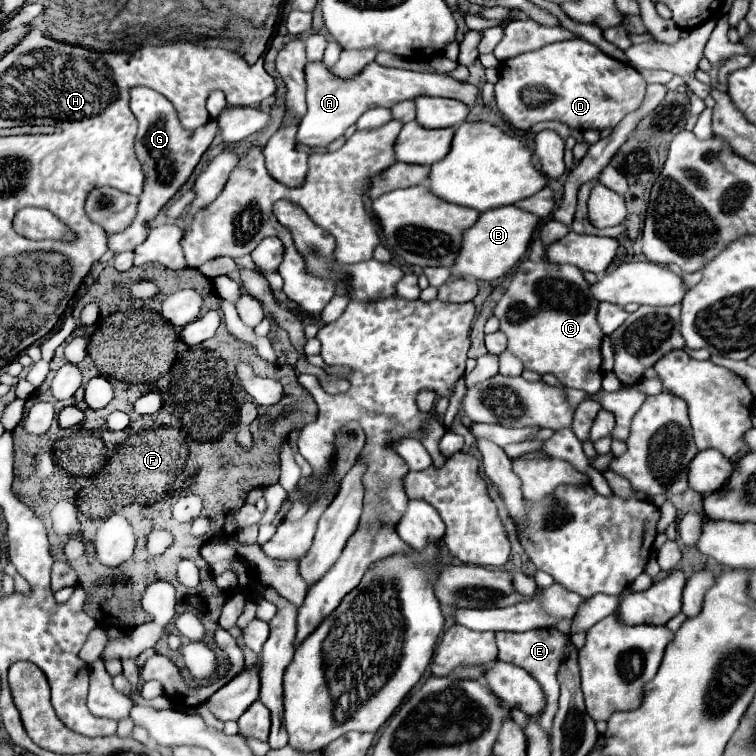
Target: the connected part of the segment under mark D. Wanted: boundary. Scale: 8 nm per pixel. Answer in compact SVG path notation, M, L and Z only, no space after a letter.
M582 38L552 42L540 50L524 52L504 60L500 66L500 80L496 82L498 110L502 112L506 122L510 122L514 128L522 132L530 132L530 128L536 122L546 120L558 120L578 130L614 128L626 114L640 108L644 94L646 94L646 80L642 78L640 72L636 72L632 66L624 62L606 56L598 46Z

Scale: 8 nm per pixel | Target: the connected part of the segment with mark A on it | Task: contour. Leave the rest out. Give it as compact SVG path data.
M308 62L304 68L306 74L306 104L308 112L300 122L298 128L298 144L306 146L328 146L332 140L344 136L344 132L358 122L358 118L376 106L392 108L394 104L402 100L414 100L418 96L442 96L442 98L456 98L468 106L474 106L476 102L476 86L452 80L448 76L440 74L426 74L426 72L412 72L412 70L398 70L380 66L376 62L364 66L360 74L352 76L350 80L338 80L336 74L330 72L330 68L324 62Z

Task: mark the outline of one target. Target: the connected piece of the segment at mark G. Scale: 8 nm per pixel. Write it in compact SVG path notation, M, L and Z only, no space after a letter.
M134 88L130 108L134 116L138 118L138 136L136 136L136 156L142 162L146 180L144 180L144 192L140 194L138 204L138 216L134 222L118 234L108 236L108 248L112 252L128 252L134 250L148 234L148 224L158 216L162 206L178 192L178 188L188 180L196 164L200 162L202 154L208 150L216 136L216 120L210 120L208 124L196 128L194 132L188 132L178 122L176 110L170 100L166 100L162 94L150 90L150 88Z

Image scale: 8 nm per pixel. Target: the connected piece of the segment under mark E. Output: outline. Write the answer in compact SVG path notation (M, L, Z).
M544 628L544 630L528 630L528 632L498 632L496 634L496 644L498 644L498 660L504 662L512 662L520 668L524 668L530 676L534 676L538 680L538 684L542 686L544 694L546 694L546 706L544 710L536 716L536 722L550 732L552 728L552 720L556 714L556 704L558 704L558 696L560 696L560 684L558 684L558 668L560 668L560 660L564 656L564 644L568 640L564 640L564 636L560 636L560 632L556 632L556 628Z

